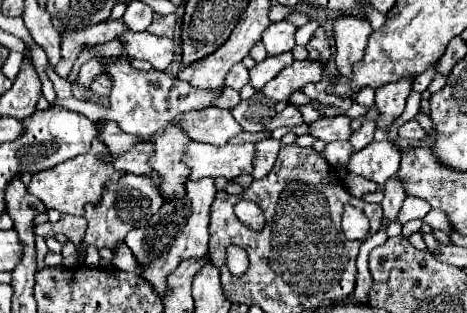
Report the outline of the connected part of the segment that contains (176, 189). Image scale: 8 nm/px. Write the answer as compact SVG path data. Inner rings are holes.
M119 59L109 64L105 71L113 77L113 91L109 95L109 99L113 99L113 101L109 101L111 107L98 107L75 97L57 98L56 105L81 113L93 122L113 119L121 131L125 131L129 135L141 135L141 137L153 139L155 151L149 157L149 167L153 171L157 171L157 175L161 177L159 191L161 191L165 201L183 199L185 197L185 183L189 179L189 167L185 167L185 163L181 159L185 155L185 147L189 143L193 143L193 139L189 139L185 135L185 131L181 131L181 125L175 121L175 117L185 113L185 111L191 111L191 109L211 107L217 101L217 95L221 95L223 87L219 91L201 91L201 89L195 89L191 83L179 81L177 75L169 75L165 71L133 69L131 62L127 59Z

